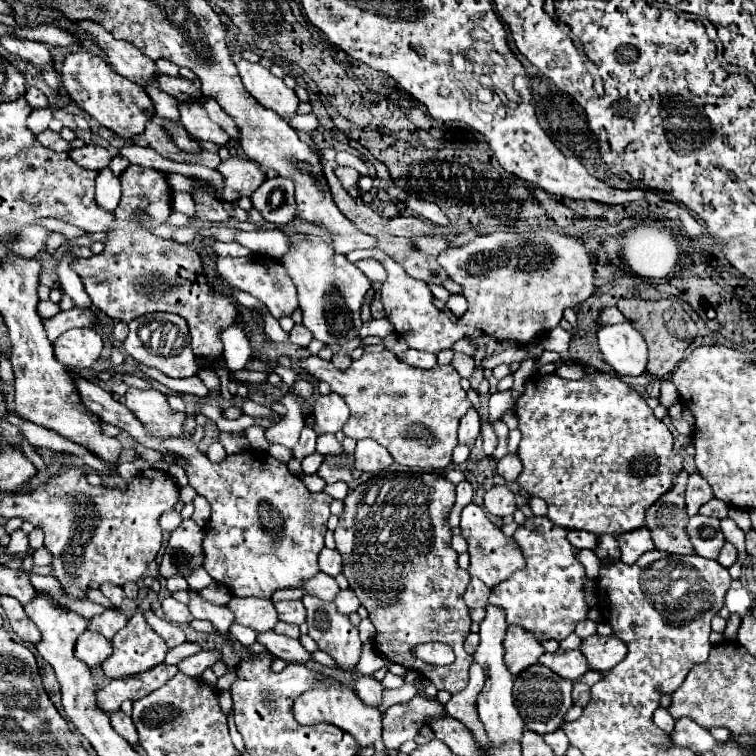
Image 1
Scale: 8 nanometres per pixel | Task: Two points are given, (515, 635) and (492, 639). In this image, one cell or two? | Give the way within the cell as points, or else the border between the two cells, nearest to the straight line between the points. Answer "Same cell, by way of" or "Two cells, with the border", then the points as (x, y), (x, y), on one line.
Two cells, with the border (507, 626), (506, 634), (503, 640), (503, 648), (505, 651), (504, 661), (506, 667), (510, 670), (510, 673), (512, 673), (513, 676), (515, 676)

